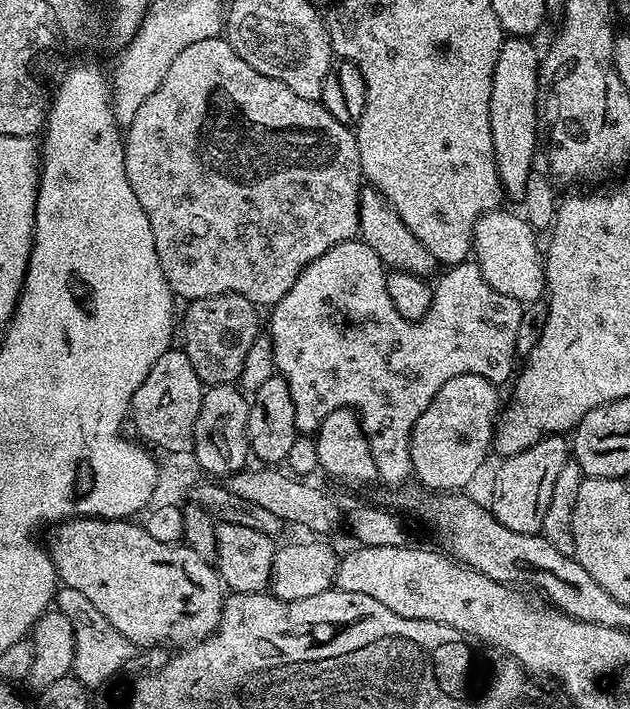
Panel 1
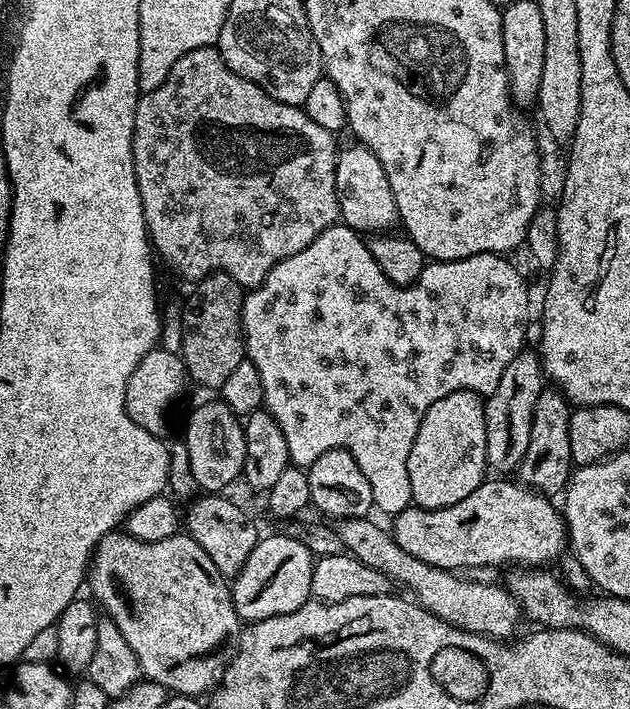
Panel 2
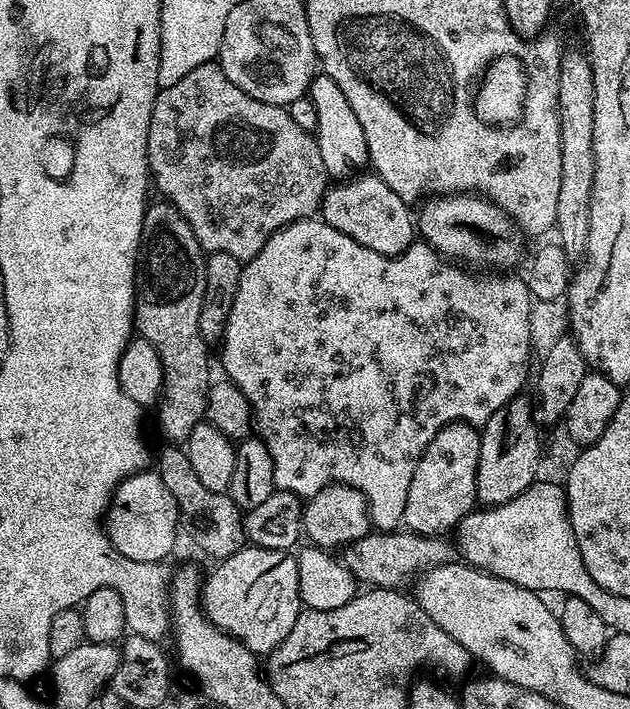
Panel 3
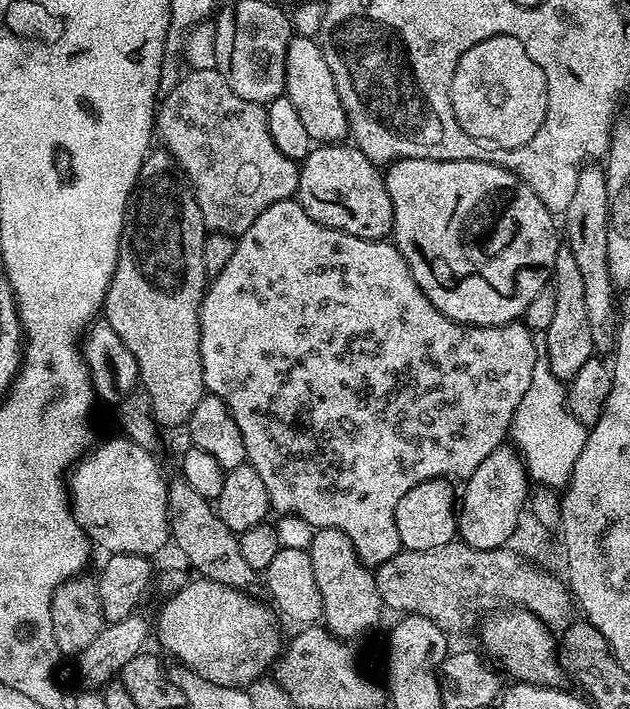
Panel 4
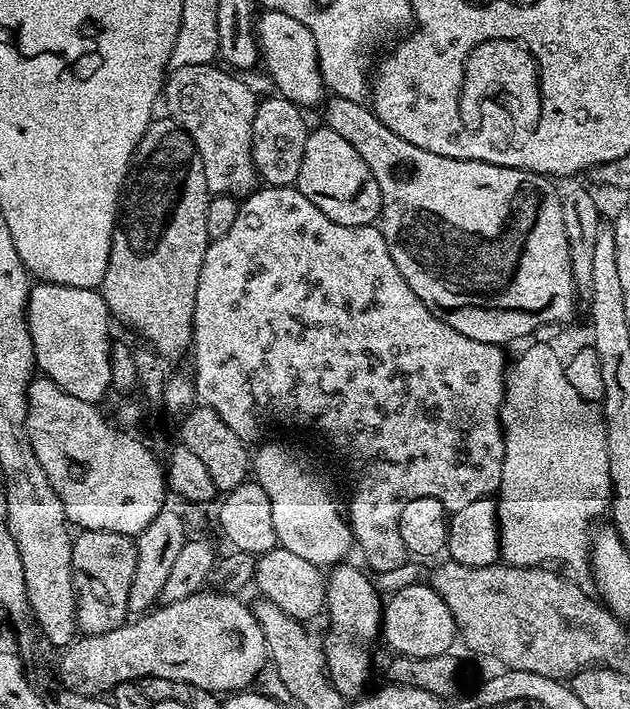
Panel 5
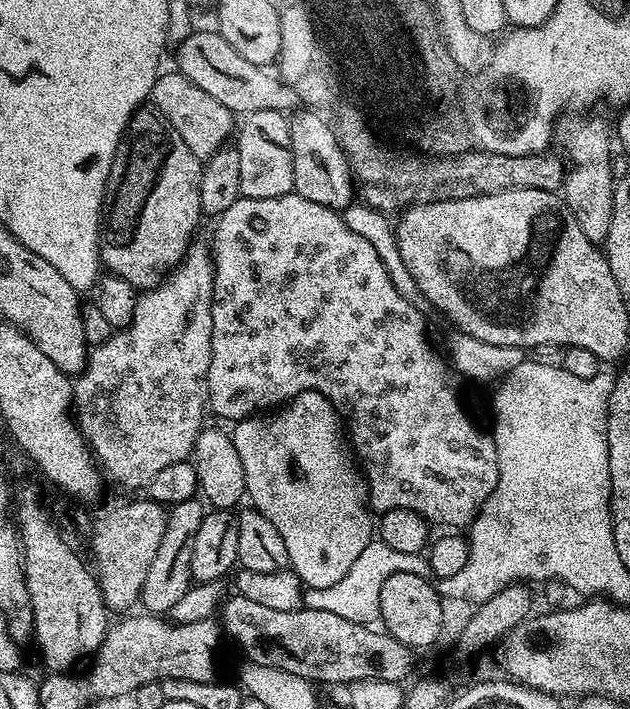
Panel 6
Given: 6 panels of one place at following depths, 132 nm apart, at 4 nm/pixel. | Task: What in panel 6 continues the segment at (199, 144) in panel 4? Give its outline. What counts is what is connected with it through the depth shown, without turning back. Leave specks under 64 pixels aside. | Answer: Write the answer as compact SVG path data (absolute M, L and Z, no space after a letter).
M161 71L156 77L150 97L151 103L155 111L159 112L174 130L178 130L178 134L182 134L182 142L190 146L190 154L194 154L201 162L208 161L233 139L234 129L238 124L237 117L226 106L222 106L222 102L210 98L206 90L194 86L194 82L190 82L190 78L186 78L180 71L171 71Z

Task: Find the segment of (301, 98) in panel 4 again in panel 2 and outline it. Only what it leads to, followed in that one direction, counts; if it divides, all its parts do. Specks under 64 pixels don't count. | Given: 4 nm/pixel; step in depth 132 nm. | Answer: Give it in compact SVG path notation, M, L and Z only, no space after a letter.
M351 142L336 153L336 193L340 220L361 234L378 234L397 227L400 215L382 162L362 143Z

